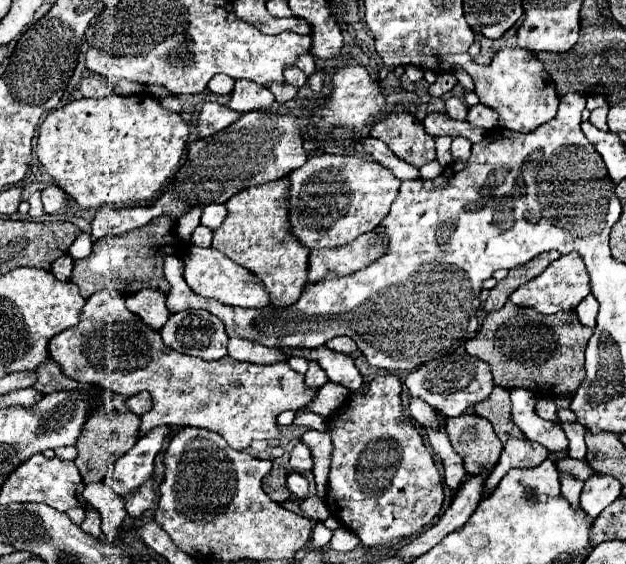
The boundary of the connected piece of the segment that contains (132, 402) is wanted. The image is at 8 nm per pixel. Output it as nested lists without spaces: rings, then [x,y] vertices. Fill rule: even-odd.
[[[142,390],[142,392],[134,394],[134,396],[130,396],[130,398],[128,398],[128,408],[130,408],[134,414],[144,414],[144,412],[148,412],[148,410],[152,408],[152,398],[150,398],[150,394],[148,394],[146,390]]]

